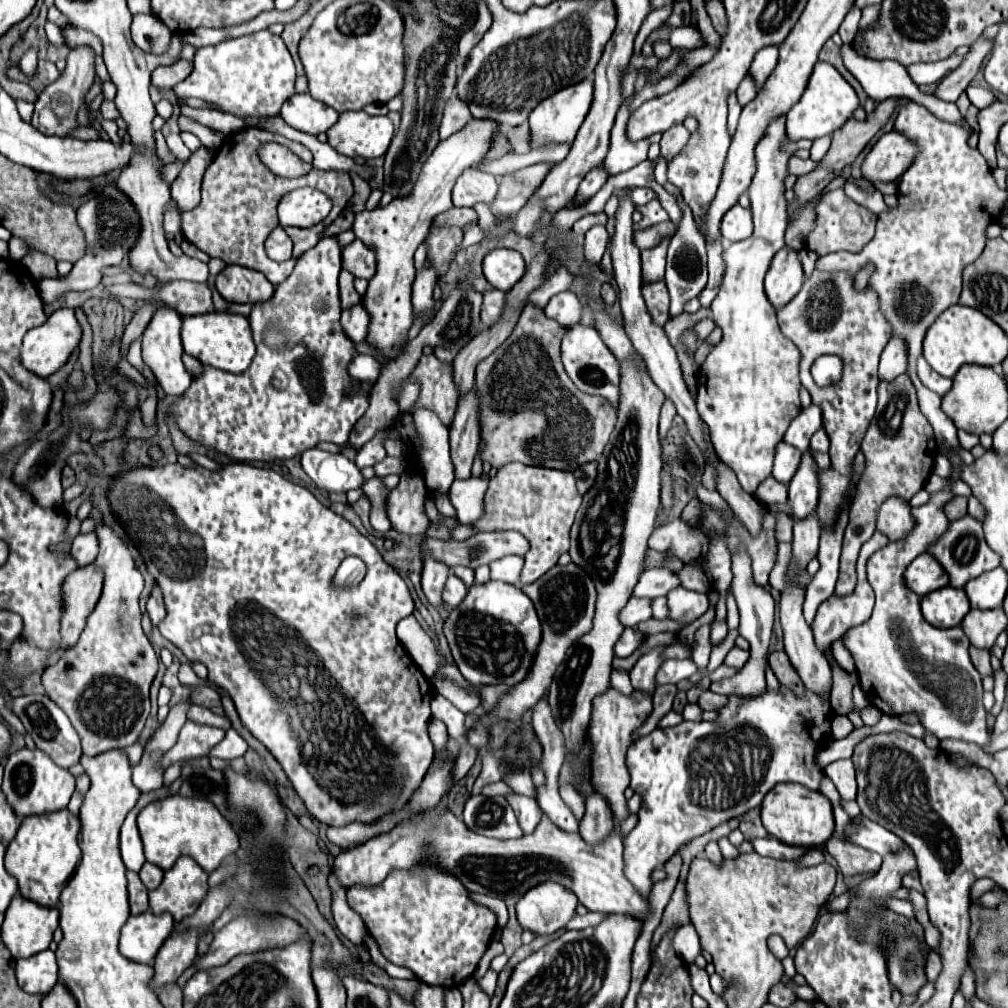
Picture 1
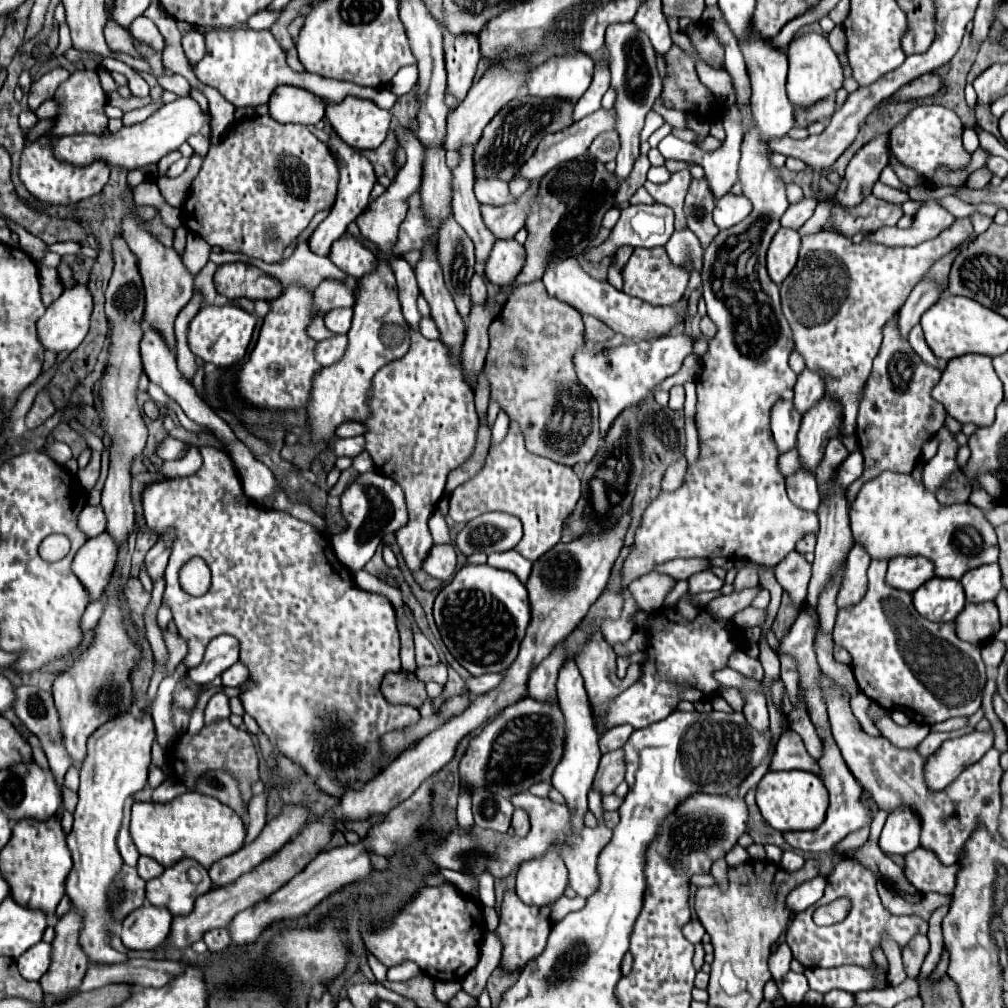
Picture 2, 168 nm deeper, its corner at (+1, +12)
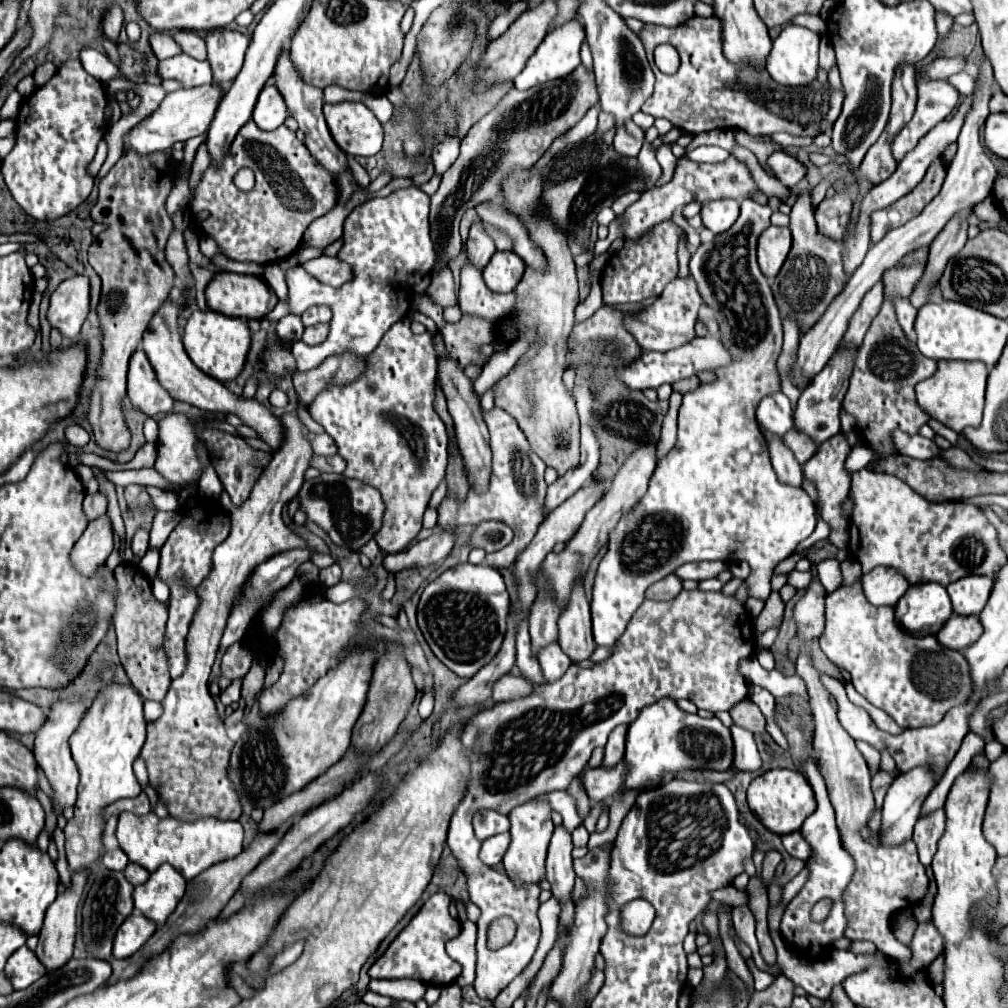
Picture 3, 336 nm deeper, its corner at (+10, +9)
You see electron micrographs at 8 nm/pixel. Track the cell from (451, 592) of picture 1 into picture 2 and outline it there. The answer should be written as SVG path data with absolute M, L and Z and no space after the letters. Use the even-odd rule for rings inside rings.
M435 545L431 549L431 553L427 555L423 569L439 581L449 581L453 577L453 573L457 571L455 549L449 545Z

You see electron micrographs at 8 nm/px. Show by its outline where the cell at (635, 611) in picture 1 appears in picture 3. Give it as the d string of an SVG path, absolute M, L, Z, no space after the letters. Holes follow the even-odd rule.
M666 576L666 580L660 580L658 584L652 584L646 590L646 598L650 600L672 600L680 594L682 580L678 576Z

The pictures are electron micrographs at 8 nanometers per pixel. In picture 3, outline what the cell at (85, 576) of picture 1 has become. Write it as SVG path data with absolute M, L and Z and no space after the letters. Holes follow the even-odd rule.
M104 514L98 520L88 522L88 528L82 532L82 538L72 548L72 564L78 568L78 572L84 572L84 576L94 576L98 564L104 564L112 550L112 522Z

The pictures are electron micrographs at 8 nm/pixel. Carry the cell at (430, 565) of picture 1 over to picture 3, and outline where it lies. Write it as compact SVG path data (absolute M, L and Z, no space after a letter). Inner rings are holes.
M410 318L398 320L386 336L382 336L378 348L366 356L366 370L352 382L338 386L328 384L308 406L310 416L326 430L338 446L338 454L346 460L344 478L356 478L376 488L386 504L382 516L382 528L374 534L378 546L396 554L406 548L422 528L422 514L430 502L432 492L440 486L446 474L448 462L448 434L446 426L434 410L434 380L436 380L436 350L430 332L412 334Z

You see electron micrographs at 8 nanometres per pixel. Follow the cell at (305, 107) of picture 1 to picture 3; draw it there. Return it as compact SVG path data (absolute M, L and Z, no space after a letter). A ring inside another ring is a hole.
M266 84L258 96L256 108L252 112L252 120L260 130L276 130L278 126L284 124L286 116L288 116L288 108L280 92L272 84Z

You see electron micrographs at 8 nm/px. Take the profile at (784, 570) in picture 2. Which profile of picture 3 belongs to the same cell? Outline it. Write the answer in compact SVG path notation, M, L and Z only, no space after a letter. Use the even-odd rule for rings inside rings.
M792 570L792 572L788 574L788 584L792 584L792 586L798 588L798 590L806 588L806 584L810 584L810 582L812 582L812 572L810 572L810 570L806 570L806 572Z

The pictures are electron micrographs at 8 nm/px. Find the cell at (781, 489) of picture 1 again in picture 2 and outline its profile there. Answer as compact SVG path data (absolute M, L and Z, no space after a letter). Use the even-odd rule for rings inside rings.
M793 449L791 453L783 453L779 457L779 471L783 477L789 477L795 473L795 469L799 469L799 455Z

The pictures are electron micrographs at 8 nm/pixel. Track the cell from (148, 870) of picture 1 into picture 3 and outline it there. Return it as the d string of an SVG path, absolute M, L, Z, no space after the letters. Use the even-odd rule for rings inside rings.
M130 862L130 864L124 868L124 876L126 876L126 880L128 880L132 886L138 886L138 884L144 884L150 874L146 872L146 868Z

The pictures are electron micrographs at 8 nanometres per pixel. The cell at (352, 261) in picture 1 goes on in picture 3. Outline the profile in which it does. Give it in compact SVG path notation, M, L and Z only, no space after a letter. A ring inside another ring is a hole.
M318 256L314 260L308 260L302 264L302 268L312 274L318 282L328 284L332 288L342 286L346 280L350 280L352 272L348 264L342 264L342 260L338 260L336 256Z

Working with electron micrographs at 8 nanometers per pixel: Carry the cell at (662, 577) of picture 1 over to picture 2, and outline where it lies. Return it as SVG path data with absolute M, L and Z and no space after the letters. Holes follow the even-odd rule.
M673 559L673 561L665 561L661 565L655 565L653 571L669 575L675 581L679 581L679 579L691 577L693 573L705 571L709 565L711 565L709 559Z

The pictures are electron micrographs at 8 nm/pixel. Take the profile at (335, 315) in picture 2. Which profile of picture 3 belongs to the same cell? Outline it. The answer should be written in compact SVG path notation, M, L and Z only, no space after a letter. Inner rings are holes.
M318 324L314 328L306 328L302 334L302 342L308 346L316 346L322 340L326 340L326 332L328 332L328 324Z

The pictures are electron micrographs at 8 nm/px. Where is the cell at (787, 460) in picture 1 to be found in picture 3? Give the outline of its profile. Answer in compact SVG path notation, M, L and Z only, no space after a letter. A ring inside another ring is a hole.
M782 392L768 394L760 400L756 408L756 418L762 428L778 436L784 436L794 426L790 416L790 400Z

